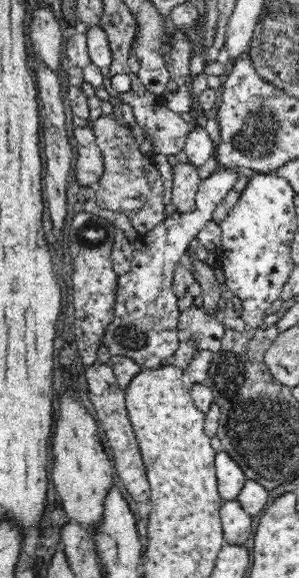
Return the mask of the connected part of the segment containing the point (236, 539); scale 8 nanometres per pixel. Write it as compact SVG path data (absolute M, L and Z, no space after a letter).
M226 501L220 509L224 539L232 545L244 545L252 536L252 515L241 508L241 503Z

